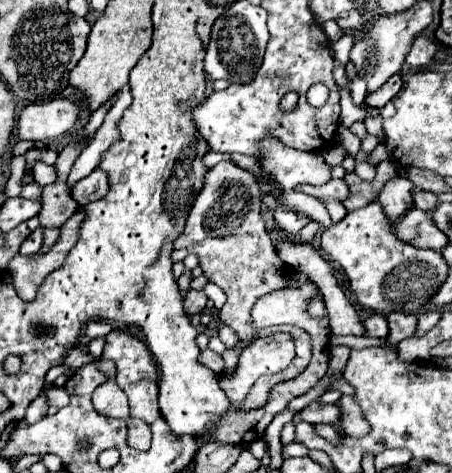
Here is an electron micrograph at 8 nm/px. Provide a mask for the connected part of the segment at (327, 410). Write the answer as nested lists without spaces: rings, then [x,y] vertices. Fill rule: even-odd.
[[[311,402],[297,416],[299,416],[299,420],[311,422],[311,424],[331,424],[331,426],[337,426],[341,422],[341,410],[339,410],[337,404]]]

